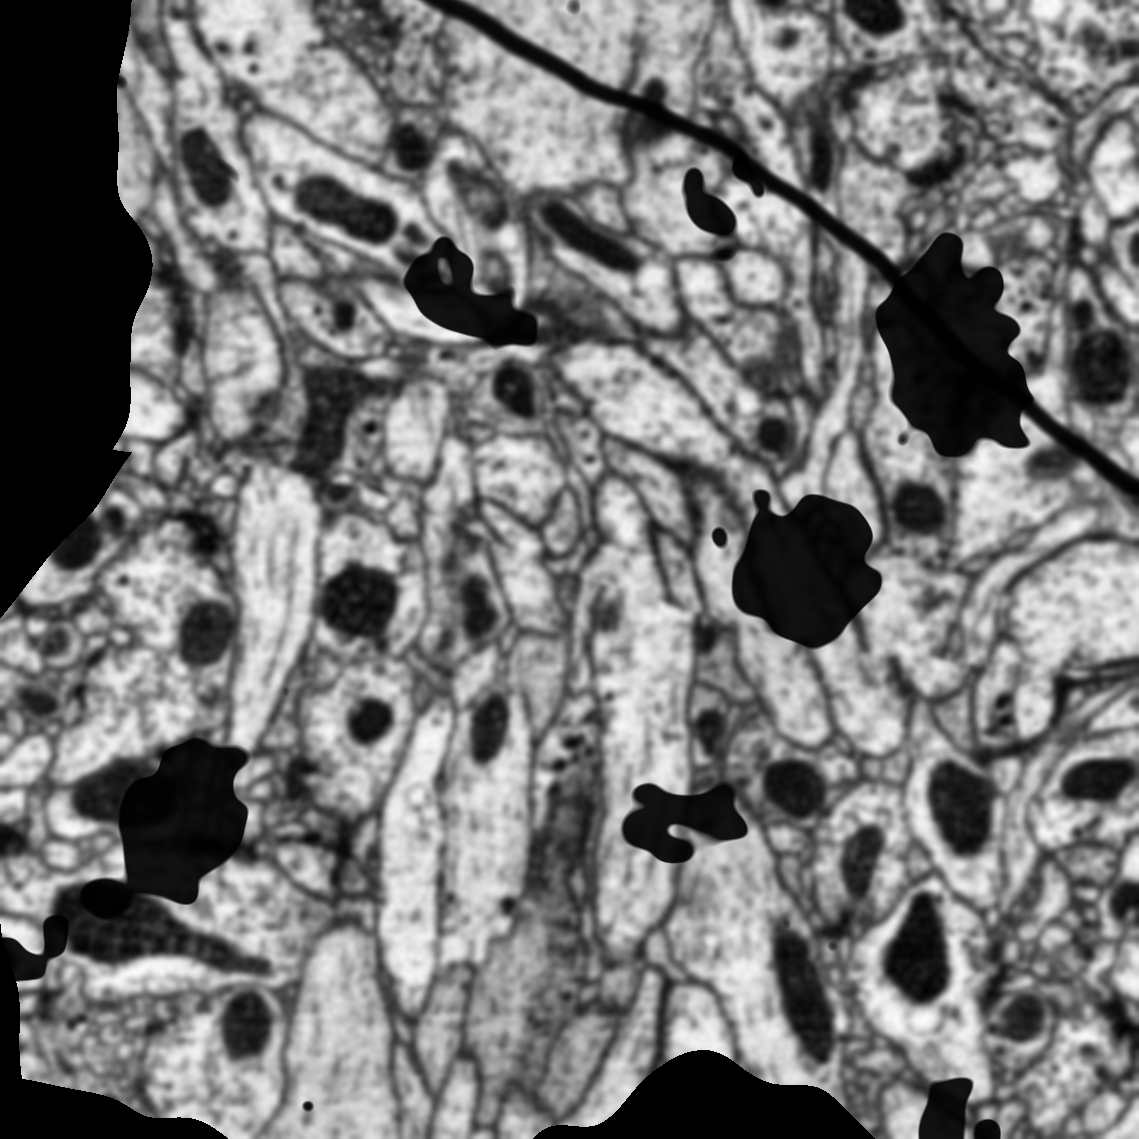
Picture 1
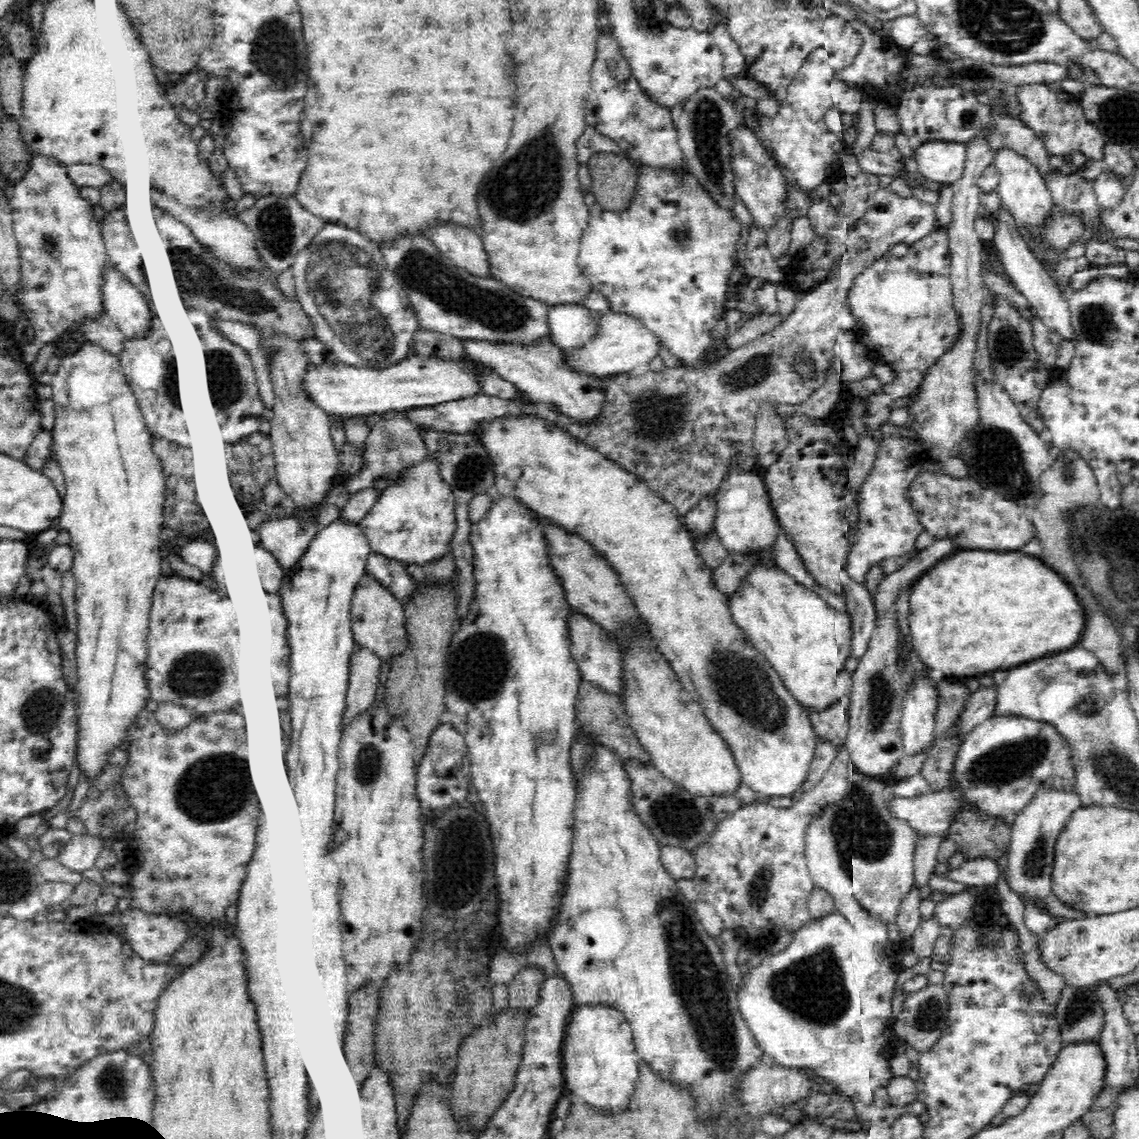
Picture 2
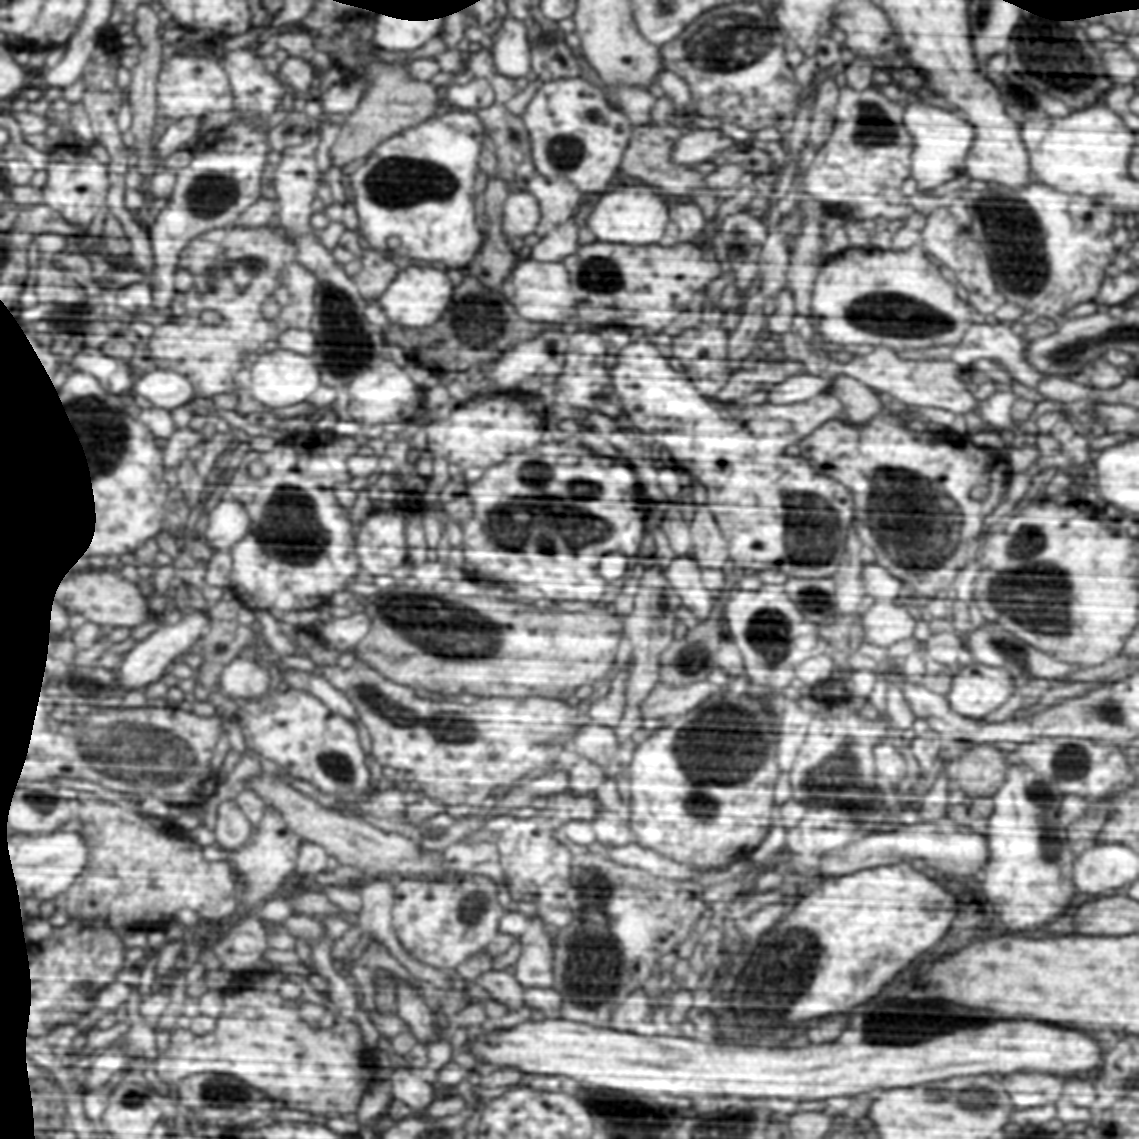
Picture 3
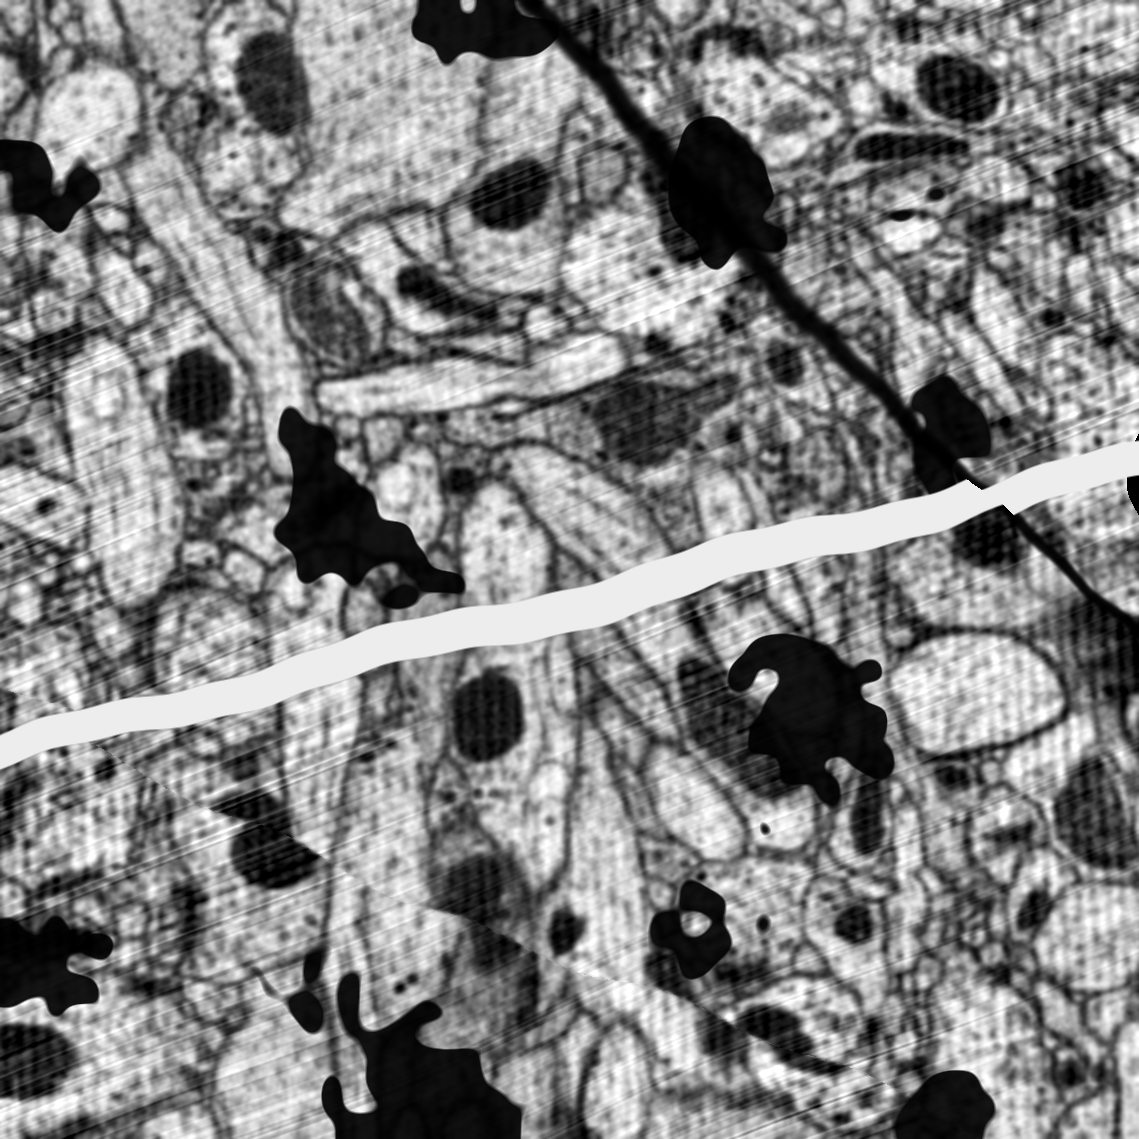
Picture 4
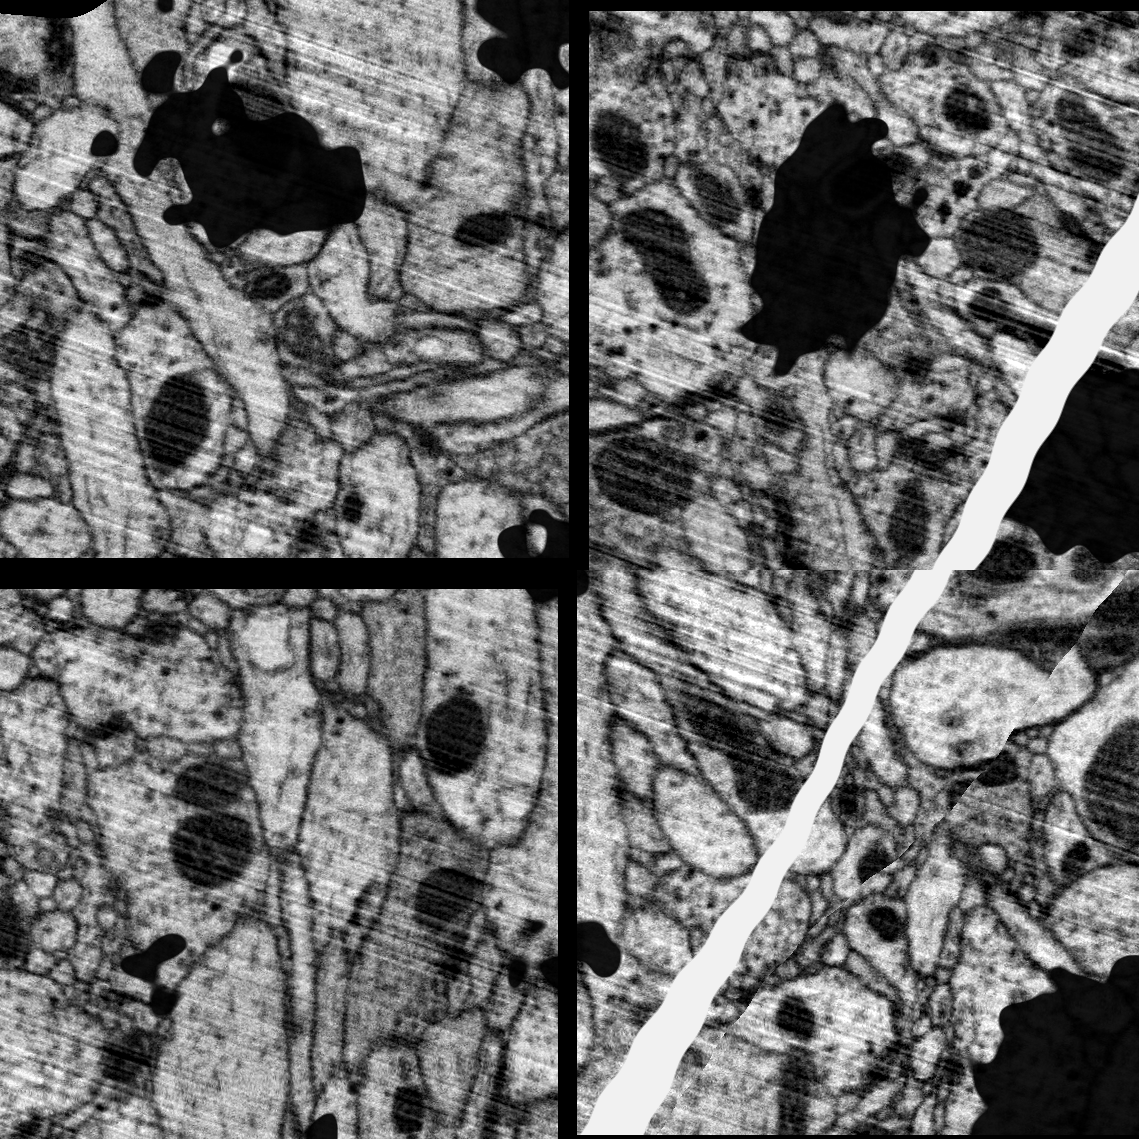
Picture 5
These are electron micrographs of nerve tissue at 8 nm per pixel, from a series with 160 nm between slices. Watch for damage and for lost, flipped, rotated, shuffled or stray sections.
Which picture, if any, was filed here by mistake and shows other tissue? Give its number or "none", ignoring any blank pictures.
3

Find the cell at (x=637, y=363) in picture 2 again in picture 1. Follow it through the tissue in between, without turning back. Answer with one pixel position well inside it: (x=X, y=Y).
(x=752, y=279)

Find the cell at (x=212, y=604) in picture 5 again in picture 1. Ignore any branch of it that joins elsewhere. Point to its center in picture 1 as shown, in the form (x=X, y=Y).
(x=402, y=518)

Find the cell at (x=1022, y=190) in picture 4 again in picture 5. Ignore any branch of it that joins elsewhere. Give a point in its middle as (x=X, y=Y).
(x=997, y=196)

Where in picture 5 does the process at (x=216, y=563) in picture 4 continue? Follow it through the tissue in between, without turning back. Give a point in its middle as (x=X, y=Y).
(x=170, y=601)

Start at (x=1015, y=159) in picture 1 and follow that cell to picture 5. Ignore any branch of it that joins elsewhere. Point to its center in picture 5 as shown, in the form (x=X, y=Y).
(x=939, y=257)

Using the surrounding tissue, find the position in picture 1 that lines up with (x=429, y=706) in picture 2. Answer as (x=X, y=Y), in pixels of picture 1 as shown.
(x=561, y=651)

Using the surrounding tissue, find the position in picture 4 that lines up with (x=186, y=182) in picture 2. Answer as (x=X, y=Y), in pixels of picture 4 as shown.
(x=180, y=200)

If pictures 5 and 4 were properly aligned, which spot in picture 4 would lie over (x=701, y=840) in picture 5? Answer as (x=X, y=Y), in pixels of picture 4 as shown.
(x=713, y=838)

